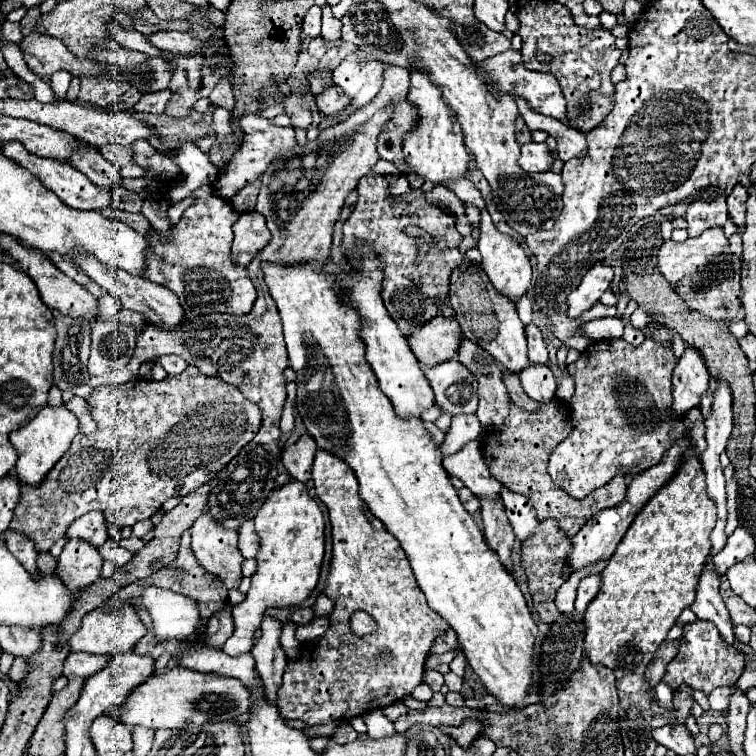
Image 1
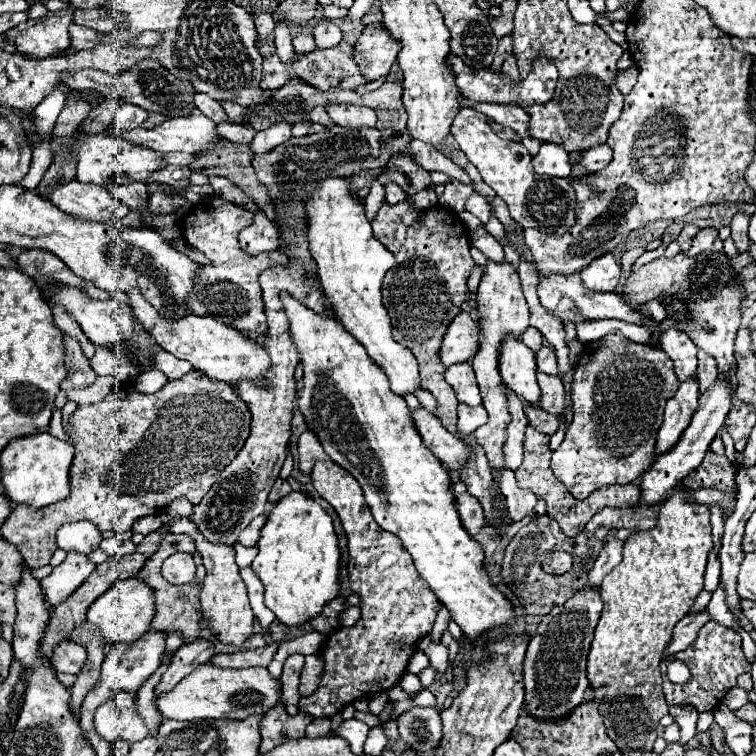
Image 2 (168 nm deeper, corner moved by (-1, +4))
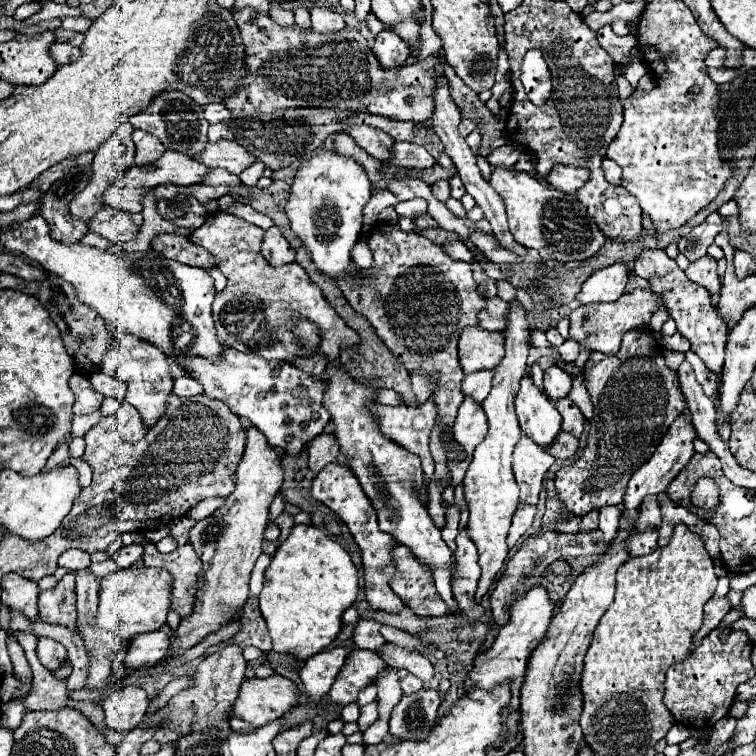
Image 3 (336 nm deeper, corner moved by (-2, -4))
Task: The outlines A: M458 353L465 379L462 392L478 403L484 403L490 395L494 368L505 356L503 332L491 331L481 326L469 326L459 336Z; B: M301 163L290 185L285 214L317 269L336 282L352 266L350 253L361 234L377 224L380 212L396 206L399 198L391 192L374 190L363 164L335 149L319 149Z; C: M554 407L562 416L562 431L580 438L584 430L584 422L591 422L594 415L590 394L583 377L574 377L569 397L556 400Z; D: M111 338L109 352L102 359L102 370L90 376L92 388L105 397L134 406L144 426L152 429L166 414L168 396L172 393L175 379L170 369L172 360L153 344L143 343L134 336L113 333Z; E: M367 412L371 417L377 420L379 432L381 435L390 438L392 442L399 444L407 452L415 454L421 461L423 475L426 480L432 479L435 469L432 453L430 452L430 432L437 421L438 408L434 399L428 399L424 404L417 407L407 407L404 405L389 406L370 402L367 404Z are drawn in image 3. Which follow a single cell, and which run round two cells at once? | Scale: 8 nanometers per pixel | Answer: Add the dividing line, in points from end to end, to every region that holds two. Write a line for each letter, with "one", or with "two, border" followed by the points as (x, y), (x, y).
A: two, border (493, 371), (491, 369), (482, 369), (465, 374)
B: two, border (374, 190), (362, 208), (361, 233)
C: two, border (568, 399), (571, 399), (576, 404), (585, 419)
D: two, border (100, 371), (104, 371), (123, 383), (126, 389), (125, 400)
E: one

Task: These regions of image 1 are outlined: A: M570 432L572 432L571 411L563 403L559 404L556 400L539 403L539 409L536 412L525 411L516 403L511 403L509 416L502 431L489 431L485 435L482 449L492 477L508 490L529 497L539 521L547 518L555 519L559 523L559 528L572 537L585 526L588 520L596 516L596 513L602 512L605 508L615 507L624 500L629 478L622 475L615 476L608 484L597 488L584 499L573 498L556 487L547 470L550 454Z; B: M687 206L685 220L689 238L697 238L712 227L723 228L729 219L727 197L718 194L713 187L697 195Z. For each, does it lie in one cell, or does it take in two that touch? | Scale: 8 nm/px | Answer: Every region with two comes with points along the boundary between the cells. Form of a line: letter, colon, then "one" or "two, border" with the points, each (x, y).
A: one
B: one

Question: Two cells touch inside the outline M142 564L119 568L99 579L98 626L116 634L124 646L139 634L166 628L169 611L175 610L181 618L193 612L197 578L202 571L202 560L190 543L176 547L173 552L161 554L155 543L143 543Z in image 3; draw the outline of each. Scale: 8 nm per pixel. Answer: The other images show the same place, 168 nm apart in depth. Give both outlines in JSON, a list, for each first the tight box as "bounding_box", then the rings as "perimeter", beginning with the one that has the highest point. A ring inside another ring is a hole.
[{"bounding_box":[142,543,202,618],"perimeter":[[[143,543],[142,565],[149,568],[165,568],[173,578],[172,605],[181,618],[193,612],[196,597],[197,578],[202,571],[202,560],[190,543],[176,547],[173,552],[161,554],[155,543]]]},{"bounding_box":[98,564,173,646],"perimeter":[[[142,564],[119,568],[99,579],[98,626],[116,634],[124,646],[139,634],[166,628],[172,605],[173,578],[165,568],[149,568]]]}]

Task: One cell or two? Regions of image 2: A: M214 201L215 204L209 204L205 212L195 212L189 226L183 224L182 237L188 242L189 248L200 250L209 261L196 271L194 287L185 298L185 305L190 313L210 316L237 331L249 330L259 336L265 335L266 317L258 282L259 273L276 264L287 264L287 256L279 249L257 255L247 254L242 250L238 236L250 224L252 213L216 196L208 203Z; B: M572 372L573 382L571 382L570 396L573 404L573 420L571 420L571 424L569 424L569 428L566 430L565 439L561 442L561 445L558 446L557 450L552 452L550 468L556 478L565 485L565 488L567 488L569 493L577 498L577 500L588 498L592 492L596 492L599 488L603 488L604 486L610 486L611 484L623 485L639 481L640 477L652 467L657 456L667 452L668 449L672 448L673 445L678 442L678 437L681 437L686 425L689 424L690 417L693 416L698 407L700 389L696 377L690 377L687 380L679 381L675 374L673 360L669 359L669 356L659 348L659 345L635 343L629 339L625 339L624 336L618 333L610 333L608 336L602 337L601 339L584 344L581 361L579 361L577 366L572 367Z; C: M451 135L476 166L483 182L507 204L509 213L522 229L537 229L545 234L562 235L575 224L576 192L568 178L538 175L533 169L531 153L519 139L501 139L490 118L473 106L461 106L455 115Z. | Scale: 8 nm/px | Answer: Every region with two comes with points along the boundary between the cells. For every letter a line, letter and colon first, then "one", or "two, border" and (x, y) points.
A: one
B: two, border (680, 381), (676, 392), (665, 403), (663, 409), (662, 423), (656, 433), (657, 455)
C: one

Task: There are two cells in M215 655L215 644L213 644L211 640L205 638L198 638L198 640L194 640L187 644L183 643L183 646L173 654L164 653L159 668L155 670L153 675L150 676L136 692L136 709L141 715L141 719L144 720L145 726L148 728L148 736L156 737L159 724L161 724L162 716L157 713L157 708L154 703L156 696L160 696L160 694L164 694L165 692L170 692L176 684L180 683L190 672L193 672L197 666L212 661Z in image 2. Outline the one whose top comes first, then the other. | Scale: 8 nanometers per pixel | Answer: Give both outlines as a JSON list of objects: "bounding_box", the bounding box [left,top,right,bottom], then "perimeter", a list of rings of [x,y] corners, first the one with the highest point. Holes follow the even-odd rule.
[{"bounding_box":[155,638,215,695],"perimeter":[[[198,638],[193,642],[183,643],[183,646],[172,654],[169,665],[166,665],[165,673],[162,673],[155,688],[155,695],[170,692],[197,666],[212,661],[215,655],[215,644],[211,640]]]},{"bounding_box":[136,653,171,737],"perimeter":[[[164,653],[161,665],[150,678],[139,688],[136,692],[136,709],[141,715],[141,719],[144,720],[145,726],[148,728],[148,736],[156,737],[159,729],[159,724],[161,724],[162,716],[157,713],[157,708],[155,706],[155,688],[159,679],[161,679],[162,673],[165,673],[166,665],[169,665],[171,660],[171,653]]]}]

